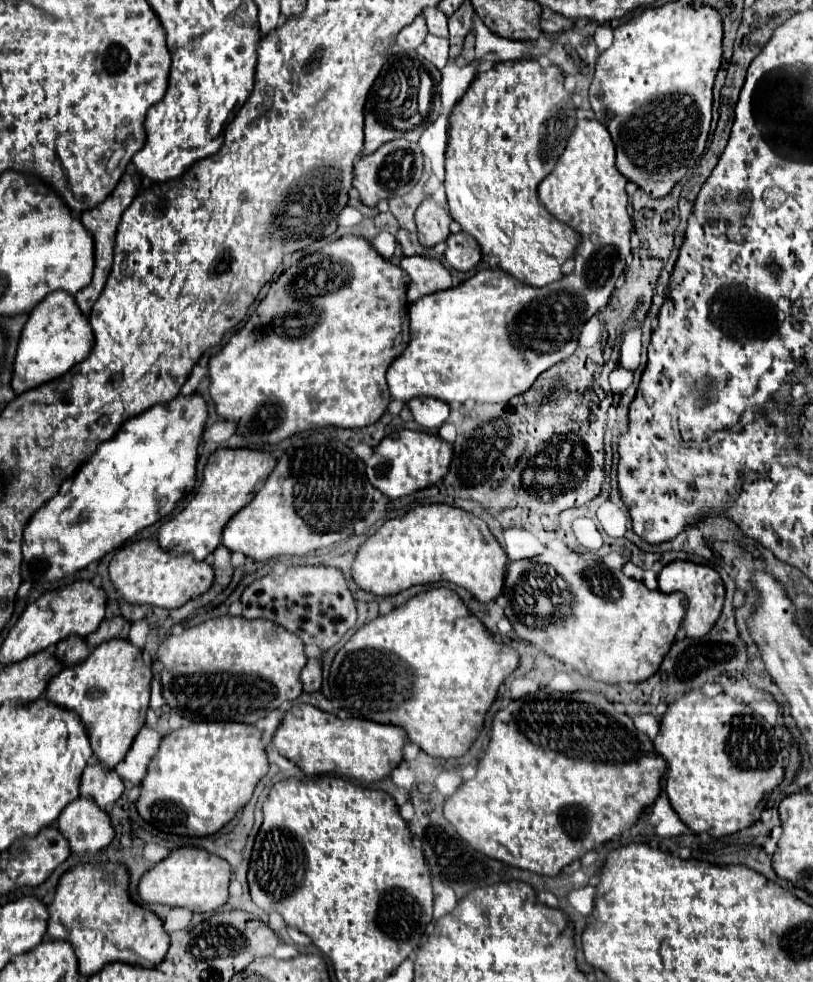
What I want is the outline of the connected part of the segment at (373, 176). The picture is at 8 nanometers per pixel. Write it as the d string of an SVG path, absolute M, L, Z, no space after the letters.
M406 139L388 141L378 151L374 151L370 155L362 155L356 161L356 165L354 165L354 171L356 171L354 187L360 191L360 201L364 205L376 207L376 203L380 199L406 195L420 181L422 169L424 169L424 159L422 159L422 151L420 151L418 143L410 143Z

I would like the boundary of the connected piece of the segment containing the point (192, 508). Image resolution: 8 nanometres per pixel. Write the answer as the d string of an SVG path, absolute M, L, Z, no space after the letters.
M218 449L208 457L204 467L204 485L198 495L170 521L160 527L160 547L170 553L192 553L196 559L206 559L222 541L222 529L242 507L246 507L264 479L272 473L276 459L268 451L256 449Z

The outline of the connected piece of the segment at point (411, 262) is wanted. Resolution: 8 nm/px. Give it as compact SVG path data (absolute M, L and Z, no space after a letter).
M426 255L402 257L400 267L410 275L408 303L428 293L436 293L436 291L444 291L452 287L450 271L434 257L426 257Z

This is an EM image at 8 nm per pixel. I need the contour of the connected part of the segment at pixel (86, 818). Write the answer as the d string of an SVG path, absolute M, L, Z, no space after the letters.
M78 797L58 817L58 829L70 841L74 853L100 851L114 839L114 827L110 815L104 809L98 809L94 801Z

